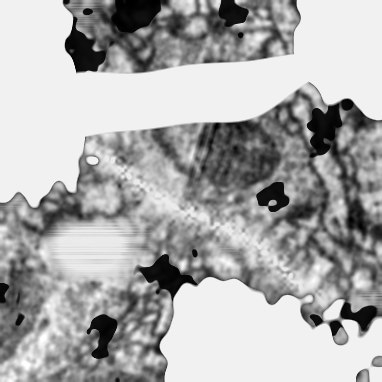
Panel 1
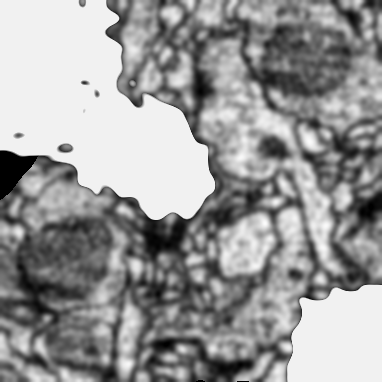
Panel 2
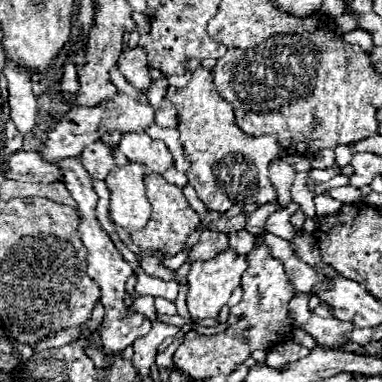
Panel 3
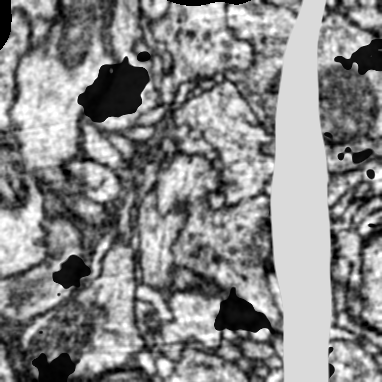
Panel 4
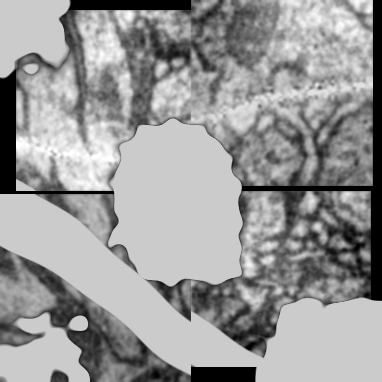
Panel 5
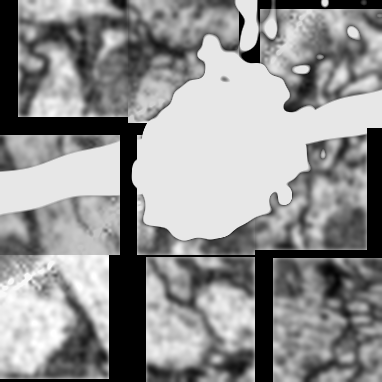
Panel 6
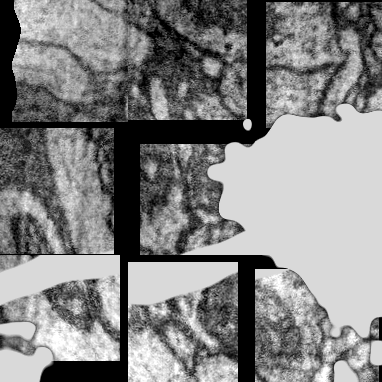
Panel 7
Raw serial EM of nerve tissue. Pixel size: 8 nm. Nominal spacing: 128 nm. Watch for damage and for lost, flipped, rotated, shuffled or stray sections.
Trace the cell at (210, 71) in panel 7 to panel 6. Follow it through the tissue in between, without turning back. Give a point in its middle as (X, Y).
(163, 58)

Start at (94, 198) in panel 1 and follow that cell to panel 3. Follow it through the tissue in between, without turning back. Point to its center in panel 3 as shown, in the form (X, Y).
(130, 207)

